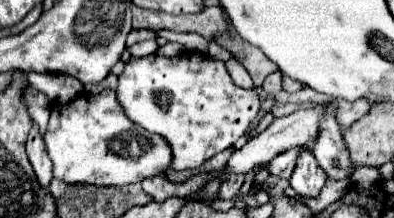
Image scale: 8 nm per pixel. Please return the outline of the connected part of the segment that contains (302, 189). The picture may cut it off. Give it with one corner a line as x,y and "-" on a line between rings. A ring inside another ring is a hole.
300,149
294,173
290,177
290,187
298,195
316,197
324,183
326,183
326,173
314,159
314,153
310,149

